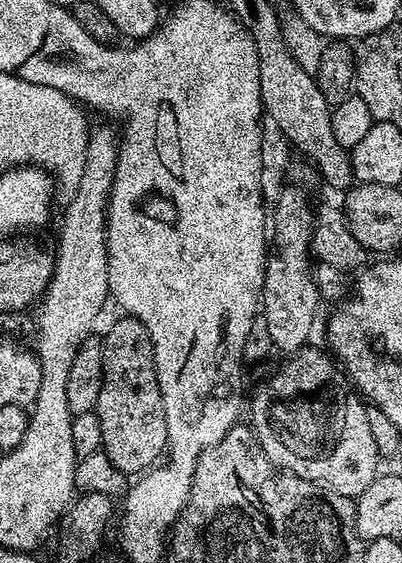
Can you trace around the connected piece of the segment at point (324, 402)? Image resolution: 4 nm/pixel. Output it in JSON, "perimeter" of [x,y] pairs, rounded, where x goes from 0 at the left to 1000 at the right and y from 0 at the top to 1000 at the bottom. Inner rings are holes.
{"perimeter":[[[759,615],[724,627],[716,639],[659,682],[637,689],[627,703],[627,746],[622,758],[672,821],[709,838],[729,838],[741,849],[779,853],[853,881],[891,883],[940,844],[940,812],[930,776],[920,771],[920,742],[908,712],[881,694],[863,666],[841,652],[823,631],[794,625],[779,615]]]}

